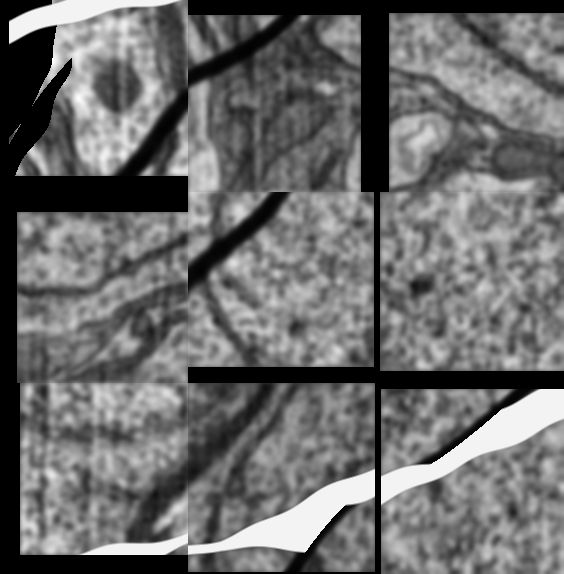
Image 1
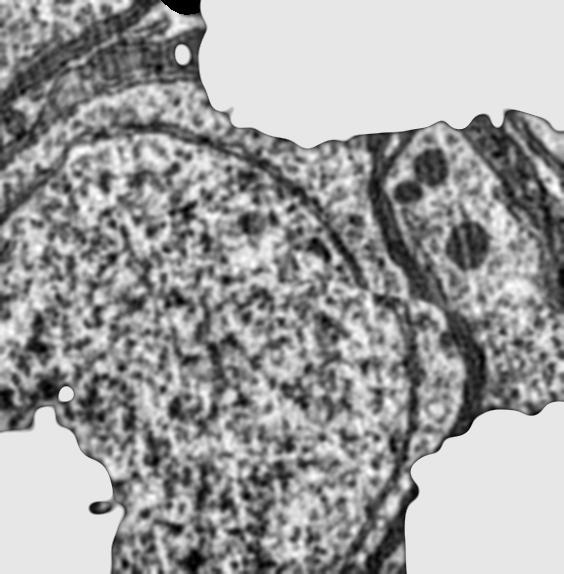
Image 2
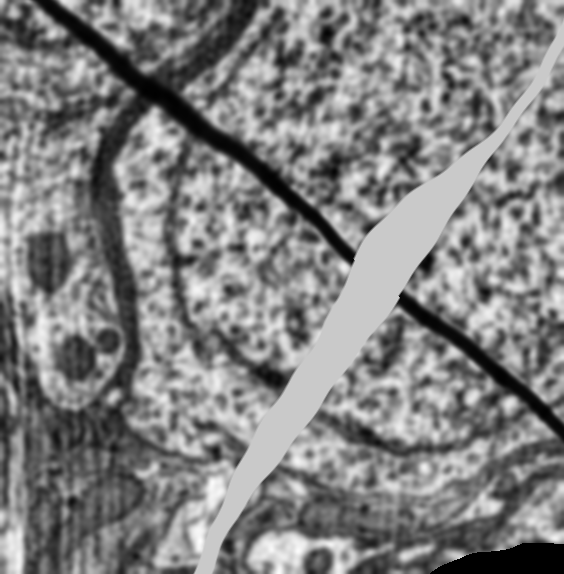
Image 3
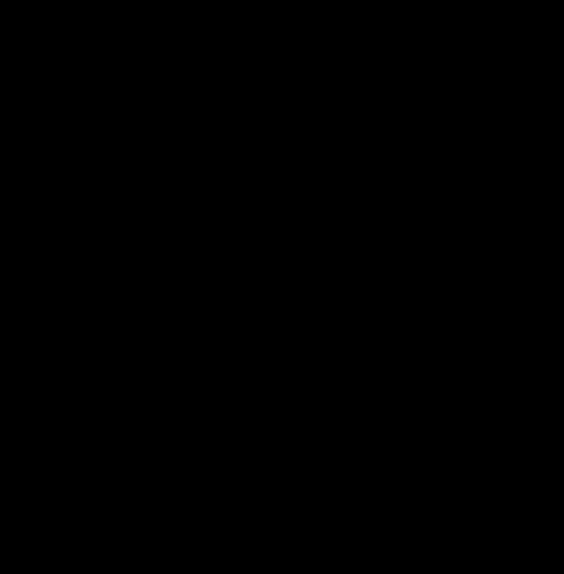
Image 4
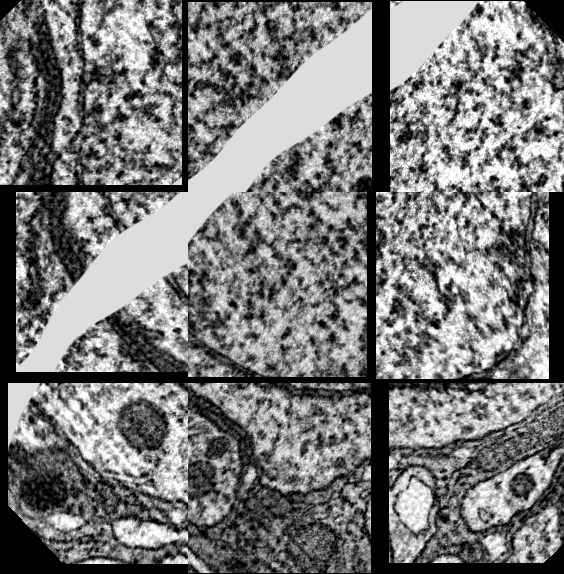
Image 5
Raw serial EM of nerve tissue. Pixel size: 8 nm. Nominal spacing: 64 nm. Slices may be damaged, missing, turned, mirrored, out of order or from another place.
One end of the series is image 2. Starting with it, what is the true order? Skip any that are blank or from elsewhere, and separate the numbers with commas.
2, 1, 3, 5

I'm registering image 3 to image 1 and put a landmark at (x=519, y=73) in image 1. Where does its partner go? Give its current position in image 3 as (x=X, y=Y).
(x=329, y=427)

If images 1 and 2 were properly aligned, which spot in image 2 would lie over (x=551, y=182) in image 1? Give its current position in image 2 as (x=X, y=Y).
(x=152, y=36)

